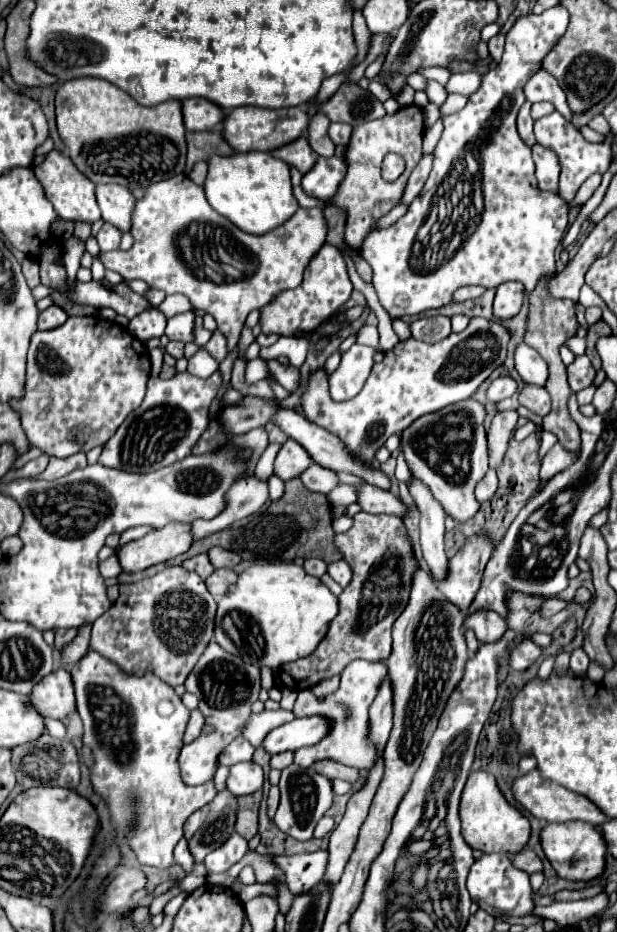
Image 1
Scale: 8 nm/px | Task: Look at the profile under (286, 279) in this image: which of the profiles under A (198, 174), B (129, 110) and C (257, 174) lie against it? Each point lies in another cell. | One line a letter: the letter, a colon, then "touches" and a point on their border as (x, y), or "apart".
A: touches (192, 181)
B: touches (164, 179)
C: touches (238, 226)

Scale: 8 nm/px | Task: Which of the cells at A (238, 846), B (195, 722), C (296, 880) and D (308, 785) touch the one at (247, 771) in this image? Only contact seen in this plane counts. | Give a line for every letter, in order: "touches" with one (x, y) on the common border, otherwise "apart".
A: apart
B: apart
C: apart
D: apart

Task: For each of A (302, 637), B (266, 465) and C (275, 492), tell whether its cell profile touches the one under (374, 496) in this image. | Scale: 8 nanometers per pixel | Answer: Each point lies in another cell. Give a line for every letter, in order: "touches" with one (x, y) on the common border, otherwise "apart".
A: apart
B: apart
C: apart

